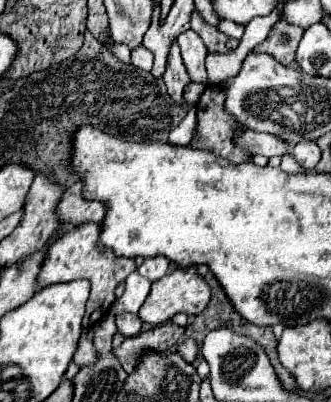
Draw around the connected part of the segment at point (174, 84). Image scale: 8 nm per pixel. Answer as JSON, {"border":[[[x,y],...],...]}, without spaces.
{"border":[[[172,41],[172,45],[170,45],[168,63],[166,63],[166,71],[164,71],[162,79],[164,79],[166,87],[168,87],[168,93],[174,97],[174,101],[182,103],[182,89],[186,87],[186,81],[190,81],[190,77],[186,73],[184,63],[182,63],[178,41]]]}

